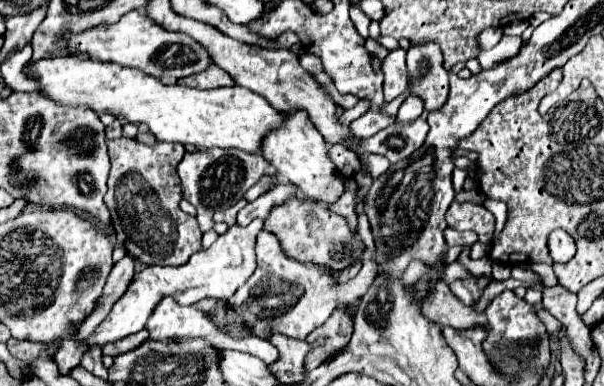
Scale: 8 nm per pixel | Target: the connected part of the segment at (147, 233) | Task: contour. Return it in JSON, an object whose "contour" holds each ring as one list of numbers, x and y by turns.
{"contour":[[127,137,109,139,107,145,111,173,105,205,111,211,117,243,145,265,171,265,171,235,201,235,197,219,179,209,181,179,177,175,177,165,185,155,185,147,177,143,147,147]]}

